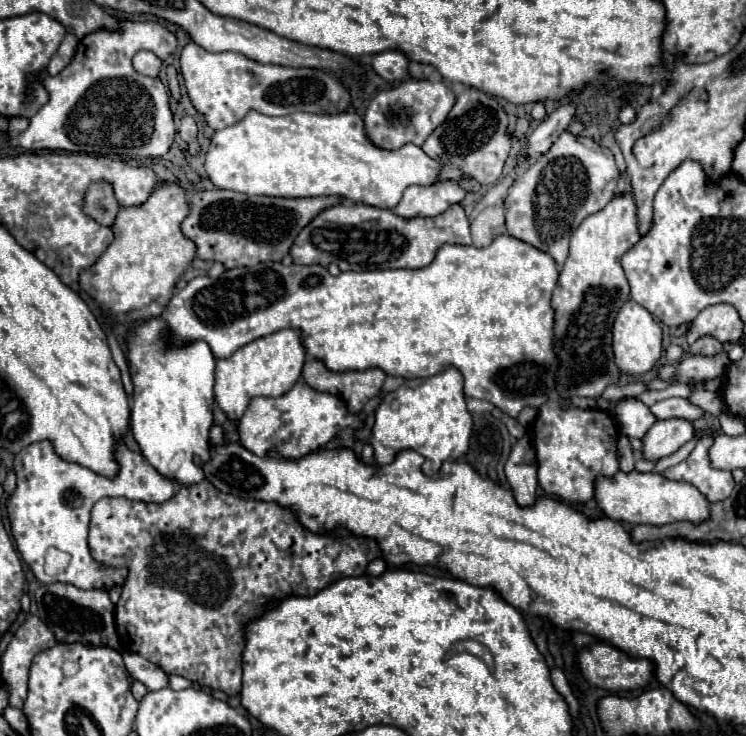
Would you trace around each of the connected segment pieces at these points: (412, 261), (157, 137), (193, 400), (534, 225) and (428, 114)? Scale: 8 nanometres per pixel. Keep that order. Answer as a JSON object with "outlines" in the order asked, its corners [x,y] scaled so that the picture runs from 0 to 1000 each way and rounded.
{"outlines":[[[[454,277],[430,285],[395,323],[390,351],[395,359],[441,361],[449,356],[465,367],[516,367],[516,364],[567,364],[594,332],[631,332],[629,299],[618,277],[605,280],[586,296],[538,296],[524,285],[489,277]]],[[[160,27],[157,38],[143,38],[143,41],[130,41],[127,46],[117,46],[114,52],[106,54],[106,63],[103,63],[103,71],[101,71],[98,82],[76,103],[68,103],[63,98],[58,101],[55,114],[66,125],[66,139],[39,163],[39,174],[31,182],[25,182],[23,188],[15,188],[15,193],[20,198],[34,201],[34,204],[90,204],[90,207],[114,207],[114,209],[138,209],[138,212],[178,212],[178,215],[218,212],[235,190],[235,168],[232,168],[232,155],[229,155],[229,147],[227,147],[227,120],[213,106],[200,106],[200,103],[192,103],[192,101],[181,98],[181,92],[176,87],[176,79],[186,68],[205,68],[213,79],[224,82],[232,73],[235,65],[237,65],[237,49],[232,43],[227,43],[221,35],[216,35],[213,30],[205,30],[205,27]]],[[[216,429],[200,432],[168,457],[170,492],[178,519],[176,587],[197,628],[218,647],[240,658],[269,655],[272,639],[261,633],[259,620],[280,625],[280,582],[286,576],[286,503],[288,484],[267,462],[237,470],[227,459],[224,438]]],[[[755,179],[739,204],[717,215],[690,245],[685,264],[677,269],[680,315],[739,345],[752,364],[768,313],[822,269],[827,242],[830,231],[816,201],[803,198],[792,188],[771,188]]],[[[543,109],[524,122],[511,122],[489,152],[489,174],[495,190],[508,201],[538,201],[551,193],[564,198],[572,185],[597,166],[599,155],[610,141],[610,128],[594,111],[578,109]]]]}

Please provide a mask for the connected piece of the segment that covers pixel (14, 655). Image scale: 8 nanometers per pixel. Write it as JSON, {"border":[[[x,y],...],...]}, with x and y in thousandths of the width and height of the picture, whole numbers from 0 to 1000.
{"border":[[[39,837],[20,859],[12,880],[1,891],[1,927],[12,935],[12,957],[20,962],[31,959],[36,946],[39,908],[47,889],[74,875],[68,856],[50,840]]]}

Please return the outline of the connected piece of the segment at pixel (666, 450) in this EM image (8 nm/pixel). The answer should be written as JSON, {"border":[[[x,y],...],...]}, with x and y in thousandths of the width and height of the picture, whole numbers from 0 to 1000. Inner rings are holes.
{"border":[[[918,568],[881,571],[862,595],[862,622],[883,625],[905,617],[918,601],[932,592],[932,582]]]}

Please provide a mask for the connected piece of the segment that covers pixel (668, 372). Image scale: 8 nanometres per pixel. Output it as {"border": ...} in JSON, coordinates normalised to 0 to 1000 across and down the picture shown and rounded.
{"border":[[[966,476],[964,481],[958,481],[958,486],[932,486],[926,481],[918,481],[913,486],[910,495],[905,497],[889,497],[883,505],[883,514],[894,516],[902,508],[910,511],[910,519],[921,519],[926,514],[934,516],[950,516],[950,514],[961,514],[972,505],[977,495],[977,484],[972,476]]]}

